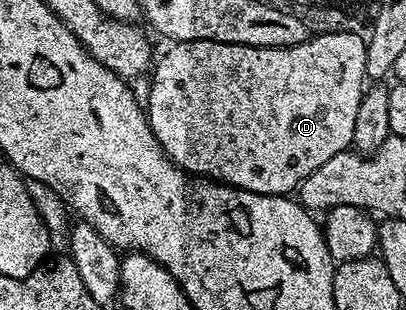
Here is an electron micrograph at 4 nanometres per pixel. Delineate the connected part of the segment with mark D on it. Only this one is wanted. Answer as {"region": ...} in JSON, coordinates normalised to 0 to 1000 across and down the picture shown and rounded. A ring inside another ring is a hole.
{"region":[[[857,97],[771,110],[741,142],[729,142],[714,155],[631,155],[628,148],[562,142],[527,129],[448,129],[429,139],[419,152],[426,158],[399,194],[394,184],[374,223],[377,261],[367,271],[367,335],[362,323],[367,413],[397,465],[397,487],[438,542],[448,542],[453,555],[478,568],[564,594],[571,606],[596,606],[628,626],[702,632],[719,623],[741,584],[756,574],[756,561],[786,548],[786,535],[796,535],[796,523],[805,523],[805,510],[825,510],[825,497],[852,487],[869,461],[874,368],[884,368],[884,329],[904,284],[899,239],[901,132],[892,119],[887,129],[872,103]]]}

